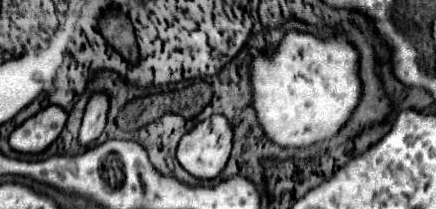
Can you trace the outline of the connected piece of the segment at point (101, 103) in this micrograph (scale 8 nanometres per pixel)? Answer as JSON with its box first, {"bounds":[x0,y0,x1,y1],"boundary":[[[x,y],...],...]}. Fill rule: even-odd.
{"bounds":[80,91,110,145],"boundary":[[[104,91],[94,93],[86,105],[84,119],[82,119],[82,129],[80,129],[82,145],[90,145],[94,139],[100,137],[100,133],[106,125],[106,119],[108,119],[108,111],[110,111],[108,93],[104,93]]]}

